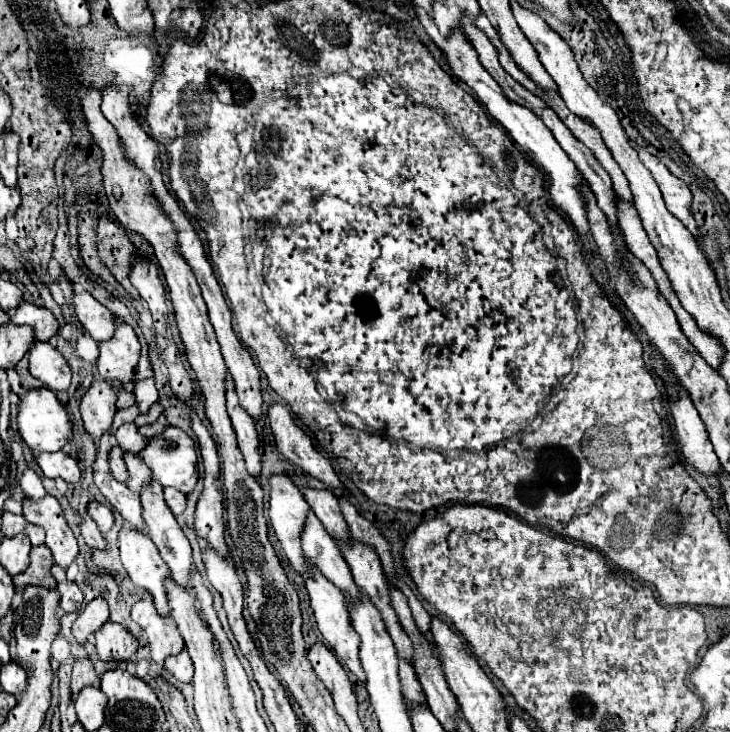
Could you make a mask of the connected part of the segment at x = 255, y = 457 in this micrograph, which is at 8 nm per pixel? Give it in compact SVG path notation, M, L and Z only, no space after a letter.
M227 377L227 411L229 411L229 417L233 421L233 429L237 433L239 449L245 457L247 471L251 473L251 477L255 477L255 481L259 481L261 479L261 455L259 455L259 439L257 439L255 423L245 413L245 409L239 407L231 377Z

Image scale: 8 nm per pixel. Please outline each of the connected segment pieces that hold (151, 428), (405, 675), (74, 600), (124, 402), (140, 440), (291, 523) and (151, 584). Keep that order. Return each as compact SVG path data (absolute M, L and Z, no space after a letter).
M161 415L155 423L151 423L151 425L145 425L145 427L139 427L141 429L141 433L149 439L149 437L153 437L153 435L159 435L159 433L163 433L163 429L167 427L167 419L165 419L165 415Z
M399 661L399 677L401 677L405 699L407 701L423 701L423 705L427 705L427 701L423 697L423 689L419 689L419 681L415 677L415 671L407 661Z
M53 565L51 573L57 579L57 589L61 593L61 609L67 613L79 611L83 603L83 591L79 589L79 585L75 581L69 581L65 569L59 569L59 565Z
M111 381L111 385L113 385L115 393L117 393L117 407L119 407L119 409L127 409L127 407L131 407L131 405L135 403L133 393L125 391L125 387L123 387L119 381Z
M125 423L125 425L121 425L121 427L117 429L115 437L117 437L119 447L121 447L123 451L139 453L139 451L143 451L145 445L147 445L147 439L137 431L137 425L133 425L133 423Z
M273 475L271 477L271 499L269 499L269 517L275 529L277 539L281 541L287 559L299 575L307 575L307 565L303 565L301 533L303 521L311 507L307 505L303 493L293 485L289 477Z
M129 527L119 531L119 549L123 567L127 569L131 581L151 591L159 613L169 615L171 611L167 607L167 593L163 587L169 569L163 565L155 543L147 537L147 533L135 533L135 529Z

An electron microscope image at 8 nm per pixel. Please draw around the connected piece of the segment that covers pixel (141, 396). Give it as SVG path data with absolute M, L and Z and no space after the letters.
M141 379L141 381L137 381L133 393L135 393L135 397L137 397L137 407L139 407L141 413L147 413L149 407L159 401L153 379Z

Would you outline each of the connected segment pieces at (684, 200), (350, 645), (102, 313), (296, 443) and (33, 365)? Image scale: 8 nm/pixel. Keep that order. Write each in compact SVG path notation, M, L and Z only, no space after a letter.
M631 141L631 145L637 149L641 163L655 177L655 181L657 181L661 193L663 193L663 199L665 199L665 205L667 205L669 213L675 215L679 221L683 221L683 225L699 241L703 235L701 235L701 231L699 231L699 227L697 227L697 223L693 219L693 213L691 213L691 191L689 191L689 187L681 179L671 175L669 169L657 157L653 157L645 147L637 145L635 141Z
M311 563L313 567L313 573L315 573L315 579L307 579L305 581L305 587L309 591L309 597L311 597L311 607L313 607L313 613L315 613L315 621L317 621L317 627L323 635L323 639L331 645L331 649L335 651L335 655L345 663L345 667L365 685L365 673L363 673L363 667L361 667L361 661L359 661L359 635L351 629L351 619L347 617L347 605L343 601L343 595L339 589L335 589L335 585L325 579L317 567Z
M75 293L73 307L81 327L95 339L107 341L115 333L115 315L89 293Z
M285 405L269 407L271 431L275 435L277 449L307 475L319 479L327 487L341 487L339 477L335 475L331 463L313 447L313 441L293 423L289 409Z
M35 341L29 351L29 371L45 387L53 391L67 391L71 383L71 367L65 357L49 343Z

